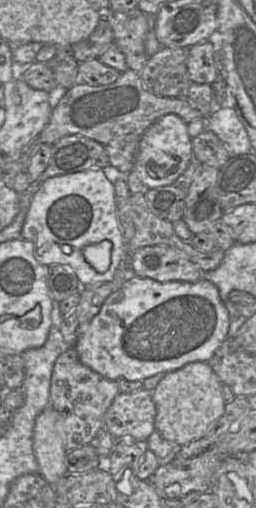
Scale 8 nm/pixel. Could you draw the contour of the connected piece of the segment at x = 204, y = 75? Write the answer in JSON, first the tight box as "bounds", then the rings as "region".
{"bounds":[187,40,218,84],"region":[[[208,40],[188,48],[187,72],[193,83],[212,84],[218,70],[214,65],[214,47]]]}

